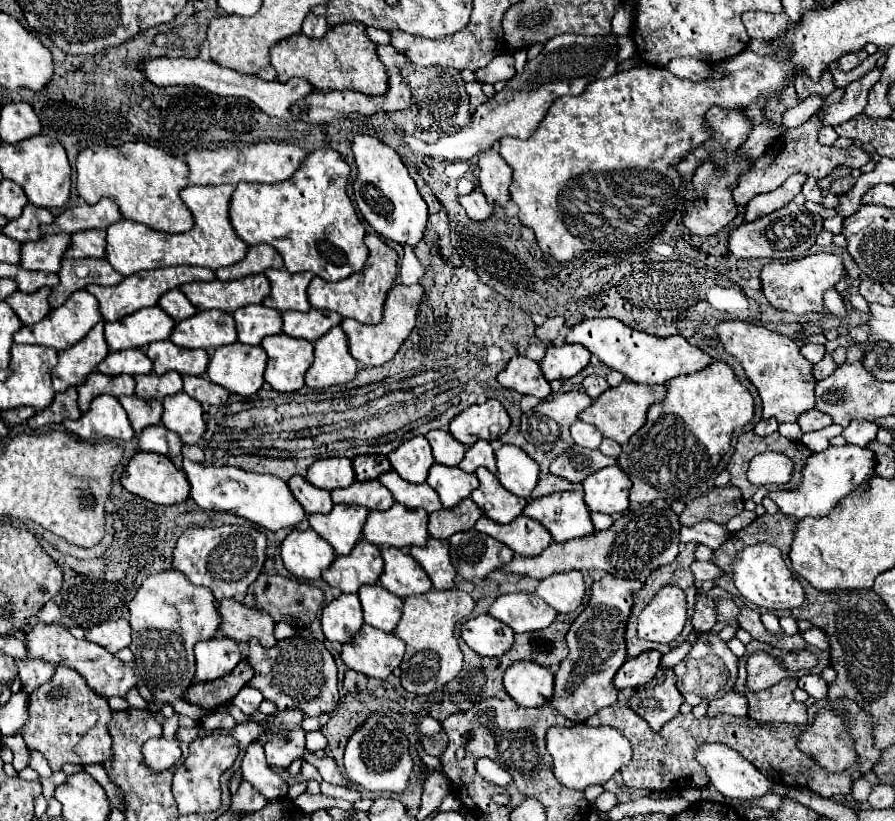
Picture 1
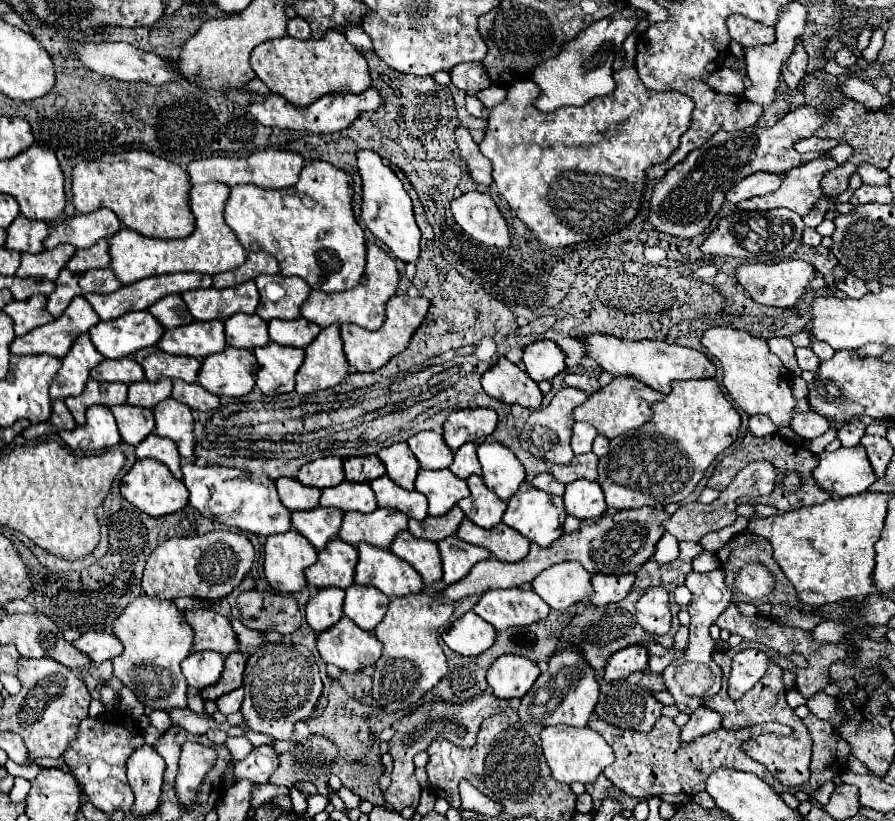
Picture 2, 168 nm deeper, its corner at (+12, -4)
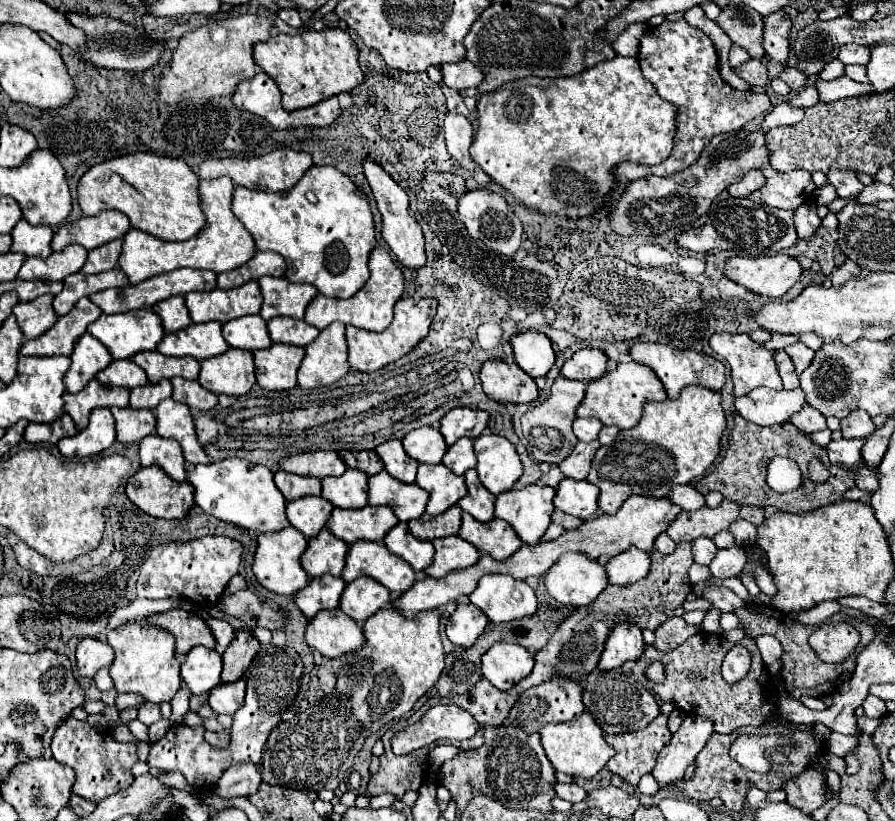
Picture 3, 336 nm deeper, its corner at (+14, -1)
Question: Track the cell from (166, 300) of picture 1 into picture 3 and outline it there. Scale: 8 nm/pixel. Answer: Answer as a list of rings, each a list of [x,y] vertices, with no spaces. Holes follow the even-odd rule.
[[[182,296],[166,298],[158,304],[154,304],[152,310],[162,318],[162,324],[164,324],[166,332],[176,332],[176,330],[182,330],[182,328],[192,324],[188,308],[186,308]]]

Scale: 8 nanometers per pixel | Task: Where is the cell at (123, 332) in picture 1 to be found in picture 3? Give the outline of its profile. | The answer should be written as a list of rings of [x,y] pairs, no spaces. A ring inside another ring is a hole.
[[[146,308],[120,312],[120,314],[102,314],[96,322],[92,322],[88,326],[88,332],[94,338],[98,338],[108,348],[112,358],[116,358],[116,360],[118,358],[132,358],[134,354],[144,352],[144,350],[154,350],[164,336],[164,328],[162,328],[160,318],[152,310],[146,310]]]

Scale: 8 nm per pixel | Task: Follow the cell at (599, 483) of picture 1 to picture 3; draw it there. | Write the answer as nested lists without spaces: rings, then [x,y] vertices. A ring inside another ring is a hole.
[[[564,478],[556,488],[554,506],[580,520],[590,520],[598,510],[598,494],[600,490],[588,480]]]

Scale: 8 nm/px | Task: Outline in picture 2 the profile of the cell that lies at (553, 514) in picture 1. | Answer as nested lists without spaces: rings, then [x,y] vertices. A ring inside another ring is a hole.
[[[528,487],[528,489],[520,489],[518,493],[514,493],[508,499],[508,509],[502,517],[502,521],[516,529],[518,533],[522,533],[526,539],[530,539],[532,543],[540,545],[540,547],[548,547],[552,545],[558,537],[562,537],[562,523],[566,519],[566,511],[564,511],[564,501],[562,497],[556,495],[548,495],[540,489]]]

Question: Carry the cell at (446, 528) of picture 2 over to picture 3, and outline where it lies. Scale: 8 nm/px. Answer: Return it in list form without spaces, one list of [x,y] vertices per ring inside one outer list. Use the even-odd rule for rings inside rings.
[[[452,506],[440,516],[426,516],[424,514],[418,520],[410,520],[408,528],[420,540],[434,540],[434,538],[442,538],[442,536],[452,536],[452,534],[458,534],[458,530],[460,530],[460,516],[462,516],[462,510],[458,506]]]

